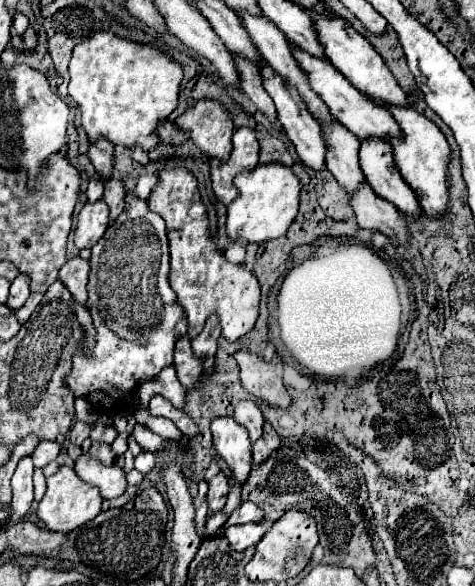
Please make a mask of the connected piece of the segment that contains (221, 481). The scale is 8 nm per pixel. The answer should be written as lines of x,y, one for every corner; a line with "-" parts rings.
217,473
215,479
209,481
209,493
207,493
207,503
209,503
209,513
211,515
225,507
227,493
229,493
229,483
227,483
225,473

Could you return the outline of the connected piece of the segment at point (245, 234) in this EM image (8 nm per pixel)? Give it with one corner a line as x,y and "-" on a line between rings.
279,163
259,165
251,173
243,173
235,177
235,187
239,189
239,197
227,207
227,237
231,241
247,241
247,243
265,243
269,239
281,237
287,233
299,209
299,191
301,183
293,175
293,171

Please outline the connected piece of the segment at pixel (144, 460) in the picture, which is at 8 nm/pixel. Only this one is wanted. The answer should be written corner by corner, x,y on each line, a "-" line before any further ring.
141,451
137,457
135,457
135,469
141,471
141,473
147,473
155,467
155,453
151,451

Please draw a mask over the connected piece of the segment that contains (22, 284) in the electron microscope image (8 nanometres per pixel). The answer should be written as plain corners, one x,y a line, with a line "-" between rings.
19,273
19,275
15,277
15,281
11,283
11,297
7,299
7,307
9,307
9,309
15,311
15,309
19,309
19,307
27,301
27,297
29,297
29,293
31,293
29,283
31,283
31,279
29,279
27,273

